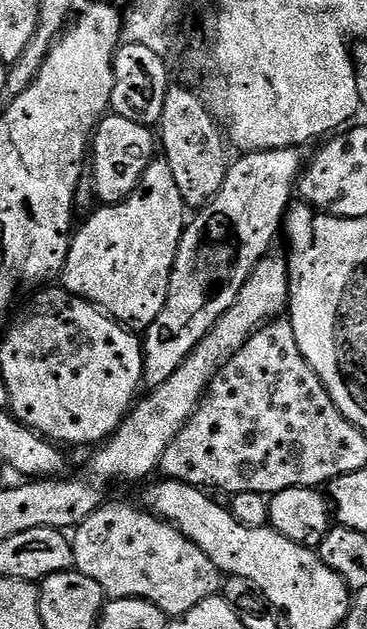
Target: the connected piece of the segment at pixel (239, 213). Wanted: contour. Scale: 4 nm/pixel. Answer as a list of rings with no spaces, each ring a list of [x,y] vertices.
[[[301,146],[240,153],[239,159],[236,162],[234,159],[228,165],[221,192],[217,192],[213,201],[194,215],[195,219],[192,222],[190,219],[186,223],[169,280],[165,308],[159,313],[157,320],[153,320],[153,324],[146,327],[141,338],[143,380],[148,387],[154,388],[165,384],[165,380],[169,380],[169,376],[173,376],[173,372],[177,372],[177,368],[185,364],[185,360],[197,348],[197,344],[201,344],[204,336],[215,327],[217,320],[221,320],[221,316],[229,312],[229,308],[233,308],[253,268],[257,268],[261,259],[272,253],[271,245],[278,234],[280,237],[285,215],[296,197],[299,179],[305,170],[303,153],[305,150]]]

